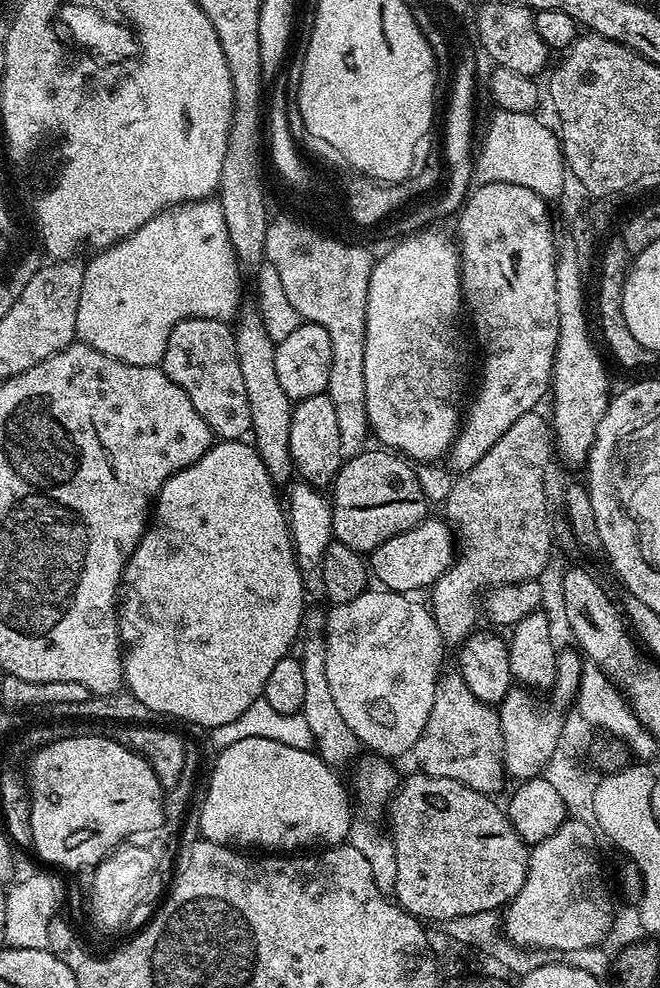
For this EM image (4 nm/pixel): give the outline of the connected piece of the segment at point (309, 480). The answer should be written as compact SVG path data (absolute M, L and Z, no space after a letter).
M319 392L305 400L295 401L290 422L290 446L292 467L301 481L324 490L335 481L346 457L342 454L342 442L338 438L338 413L327 394Z

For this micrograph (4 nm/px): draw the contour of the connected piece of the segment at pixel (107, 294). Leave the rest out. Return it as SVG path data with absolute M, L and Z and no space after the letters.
M219 199L188 201L165 209L96 256L85 265L75 319L77 341L131 365L161 365L170 331L181 320L212 317L228 322L242 306L242 266L229 240Z

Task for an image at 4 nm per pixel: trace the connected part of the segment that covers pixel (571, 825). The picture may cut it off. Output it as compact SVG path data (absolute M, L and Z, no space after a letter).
M569 818L549 838L531 847L526 882L502 916L502 932L509 941L552 954L605 943L604 935L614 928L614 911L595 835L585 819Z

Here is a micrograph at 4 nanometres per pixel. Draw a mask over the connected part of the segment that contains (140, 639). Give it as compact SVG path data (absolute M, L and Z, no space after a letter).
M226 440L213 443L212 449L198 462L178 470L160 487L154 501L154 515L144 530L144 536L128 559L124 575L120 581L118 593L118 619L120 622L120 642L124 658L124 684L132 691L132 696L144 708L152 712L161 712L164 716L173 716L176 720L189 720L192 724L201 724L205 730L234 722L246 706L250 706L263 697L266 678L270 678L277 662L293 651L292 643L300 632L300 624L305 623L305 588L300 573L296 551L293 548L292 534L285 505L276 497L277 481L270 478L262 458L255 447L244 440Z

